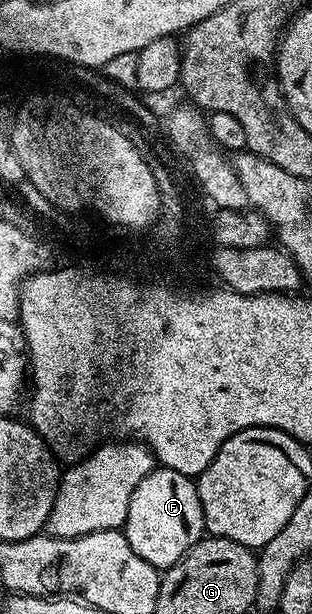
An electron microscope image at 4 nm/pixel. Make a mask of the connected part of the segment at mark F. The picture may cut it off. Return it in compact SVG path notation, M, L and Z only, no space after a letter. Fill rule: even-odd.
M163 466L153 468L150 474L146 474L146 478L142 478L138 490L134 490L134 498L130 498L130 510L126 514L122 531L130 542L134 554L138 554L138 558L150 562L150 566L154 566L157 570L174 567L206 532L196 480L186 474L178 474L178 470L170 470Z

